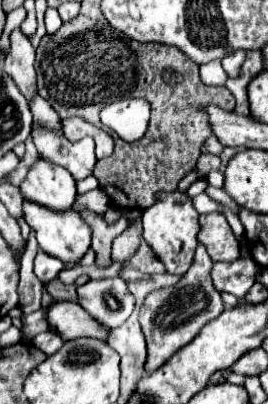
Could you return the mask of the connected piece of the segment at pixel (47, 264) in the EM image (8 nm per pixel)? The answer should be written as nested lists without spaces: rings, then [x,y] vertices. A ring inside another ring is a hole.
[[[38,250],[36,260],[34,260],[34,274],[36,274],[44,284],[48,284],[48,282],[52,282],[54,278],[58,278],[58,272],[60,272],[62,268],[64,268],[64,264],[62,264],[58,258],[54,258],[54,256]]]

